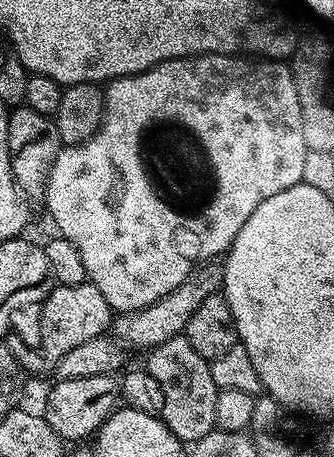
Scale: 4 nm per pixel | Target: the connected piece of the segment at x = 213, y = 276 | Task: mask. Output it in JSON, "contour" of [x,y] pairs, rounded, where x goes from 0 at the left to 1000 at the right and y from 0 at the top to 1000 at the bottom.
{"contour":[[[620,573],[602,580],[569,611],[539,617],[539,626],[515,635],[515,643],[491,643],[491,652],[455,661],[455,670],[404,683],[344,689],[335,700],[338,742],[380,764],[446,766],[479,757],[479,748],[503,748],[503,740],[548,733],[563,713],[563,696],[575,696],[575,687],[599,672],[599,661],[611,661],[611,652],[635,643],[668,637],[665,589],[662,575]]]}

